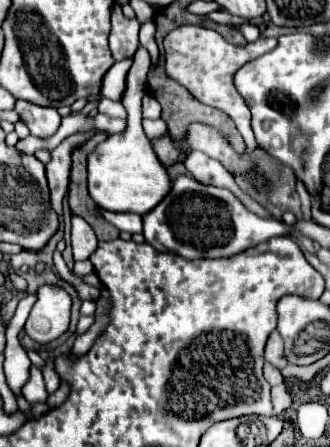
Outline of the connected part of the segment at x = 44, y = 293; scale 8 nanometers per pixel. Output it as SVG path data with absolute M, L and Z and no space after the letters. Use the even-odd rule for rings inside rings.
M41 286L37 290L37 302L31 308L25 330L33 340L47 344L67 330L69 316L71 296L61 286Z

